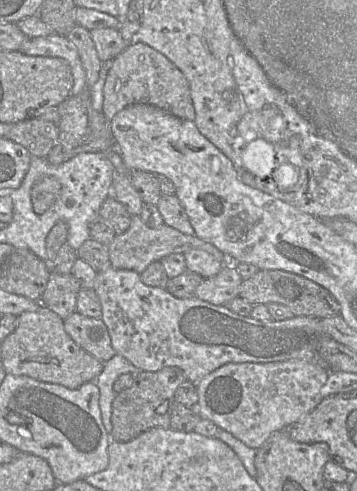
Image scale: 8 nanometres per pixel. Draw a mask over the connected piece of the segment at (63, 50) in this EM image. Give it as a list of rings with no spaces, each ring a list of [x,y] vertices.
[[[50,34],[48,36],[28,38],[21,47],[21,52],[30,56],[62,58],[69,64],[73,76],[71,95],[78,95],[87,90],[86,75],[76,47],[64,36]]]

